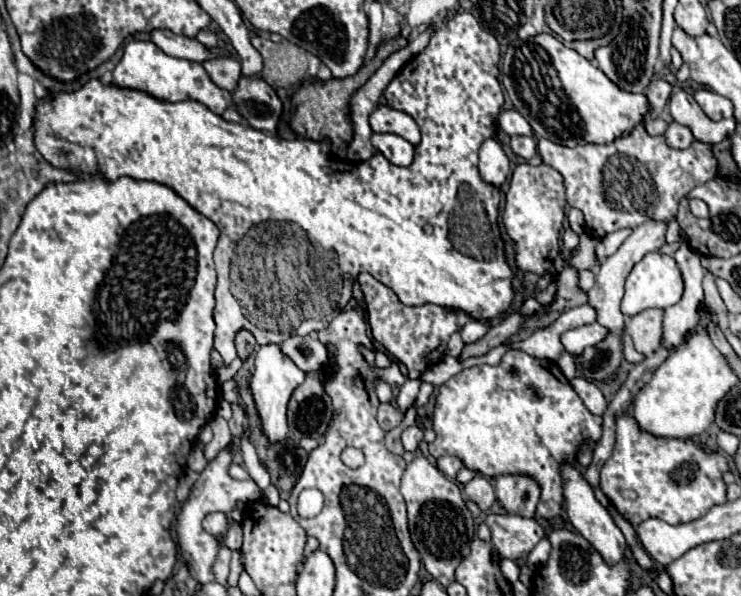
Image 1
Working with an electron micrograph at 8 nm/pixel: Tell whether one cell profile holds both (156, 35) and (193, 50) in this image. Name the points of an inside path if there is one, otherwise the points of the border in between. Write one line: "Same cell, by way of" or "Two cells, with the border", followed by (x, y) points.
Same cell, by way of (188, 51)

